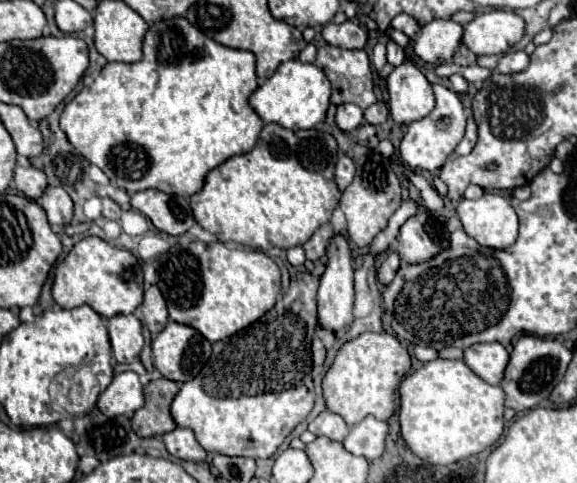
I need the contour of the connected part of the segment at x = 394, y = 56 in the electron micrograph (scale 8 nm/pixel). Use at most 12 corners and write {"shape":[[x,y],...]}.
{"shape":[[393,41],[387,43],[389,65],[405,61],[403,49]]}

